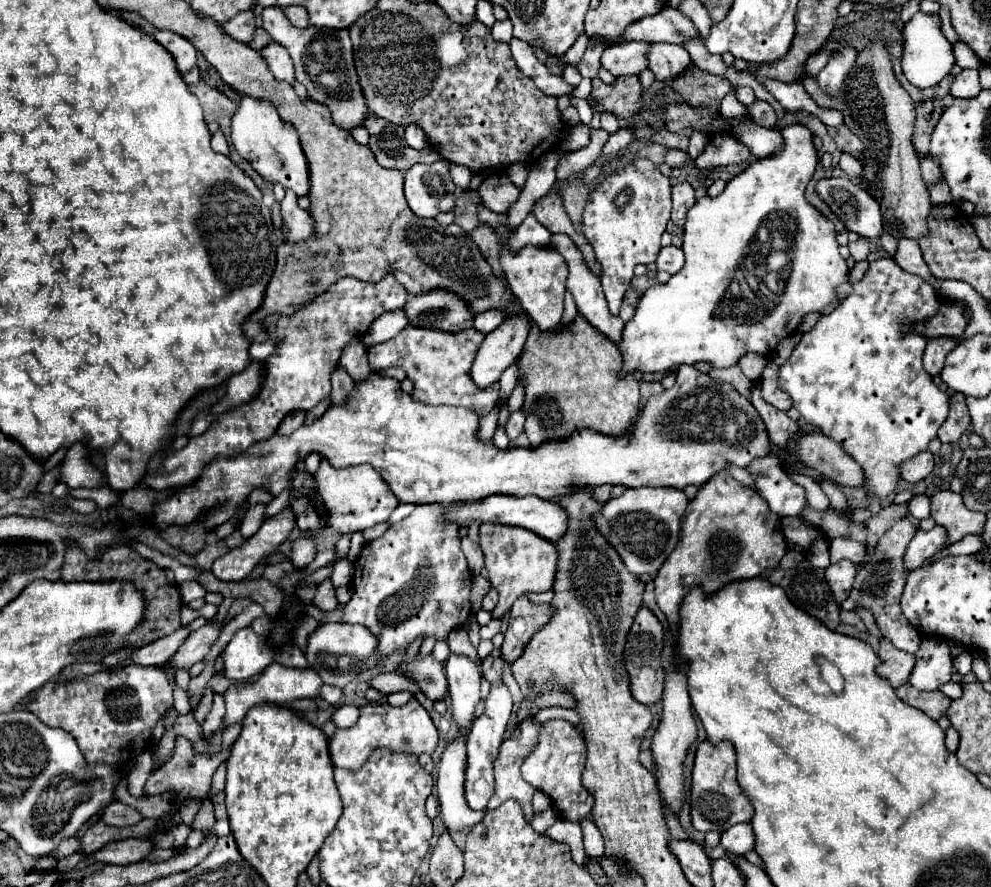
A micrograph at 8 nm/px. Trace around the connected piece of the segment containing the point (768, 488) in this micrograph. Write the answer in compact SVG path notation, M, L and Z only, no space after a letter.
M769 454L757 458L749 466L749 474L755 478L757 492L767 500L769 508L777 516L803 516L803 508L807 506L805 488L795 484L785 470L781 470L779 456Z

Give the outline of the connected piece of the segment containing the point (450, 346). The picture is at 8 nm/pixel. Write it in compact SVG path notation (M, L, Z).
M405 326L397 338L389 342L381 342L369 348L369 366L371 370L387 370L391 366L401 366L407 372L407 378L413 380L415 390L413 398L425 404L453 404L471 408L477 416L485 416L493 410L499 398L499 384L489 386L489 390L481 390L473 384L469 376L469 368L475 360L475 352L483 342L483 334L475 328L461 330L461 332L443 332L443 330L429 330L429 328L415 328Z

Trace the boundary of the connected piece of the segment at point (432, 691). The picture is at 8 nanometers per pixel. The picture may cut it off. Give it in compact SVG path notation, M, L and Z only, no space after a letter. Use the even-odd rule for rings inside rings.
M433 654L427 656L415 656L411 662L407 662L405 672L399 672L405 678L411 678L419 690L433 702L441 700L447 694L447 676L445 666L433 658Z

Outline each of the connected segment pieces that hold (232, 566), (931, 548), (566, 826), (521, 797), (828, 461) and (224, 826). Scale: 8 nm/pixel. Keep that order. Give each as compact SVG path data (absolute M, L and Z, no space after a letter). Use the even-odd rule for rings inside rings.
M285 508L281 514L263 522L259 532L245 540L243 546L229 550L225 556L219 556L213 562L211 572L225 582L237 582L251 574L253 566L267 554L275 552L283 544L295 526L295 514L291 508Z
M935 526L929 532L917 530L917 534L909 542L909 546L905 550L905 556L903 556L903 564L905 564L905 572L907 574L913 572L913 570L917 570L937 550L945 548L945 534L943 532L945 530L941 526Z
M559 820L559 822L555 822L553 826L549 826L545 830L545 836L551 836L553 842L569 844L573 860L577 864L585 864L587 854L585 854L585 848L583 848L583 832L581 832L579 824L573 824L573 822L567 822L567 820Z
M529 718L529 720L525 720L525 722L519 726L519 736L517 736L517 738L511 738L511 740L507 740L507 742L501 744L501 750L499 750L495 762L493 762L493 772L495 772L495 794L491 796L491 800L489 800L489 804L487 804L487 810L495 810L495 808L501 806L505 800L515 798L515 800L521 804L527 822L533 820L531 796L534 795L536 790L533 786L529 786L523 779L521 775L521 766L527 754L529 754L529 750L532 750L537 744L539 728L541 728L541 726L535 724L533 718Z
M813 432L801 436L799 442L795 444L797 444L795 450L803 458L803 462L809 468L819 470L825 478L833 480L835 484L851 486L851 488L865 486L865 476L861 466L857 466L857 462L849 458L849 454L843 454L841 446L831 438Z
M217 820L217 822L213 824L213 828L204 831L205 837L209 836L209 834L213 834L213 836L217 836L217 838L221 838L221 836L229 836L229 834L231 834L229 822L227 822L227 820Z

